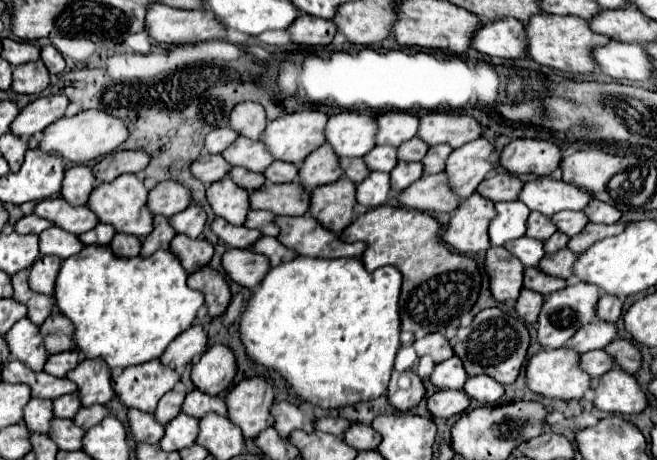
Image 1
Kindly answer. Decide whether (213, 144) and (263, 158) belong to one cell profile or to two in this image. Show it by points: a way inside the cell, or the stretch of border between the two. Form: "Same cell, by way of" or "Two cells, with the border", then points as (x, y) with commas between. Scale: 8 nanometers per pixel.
Two cells, with the border (222, 155), (222, 152), (225, 152), (226, 148), (229, 148), (230, 144), (233, 144), (239, 138), (239, 135)

